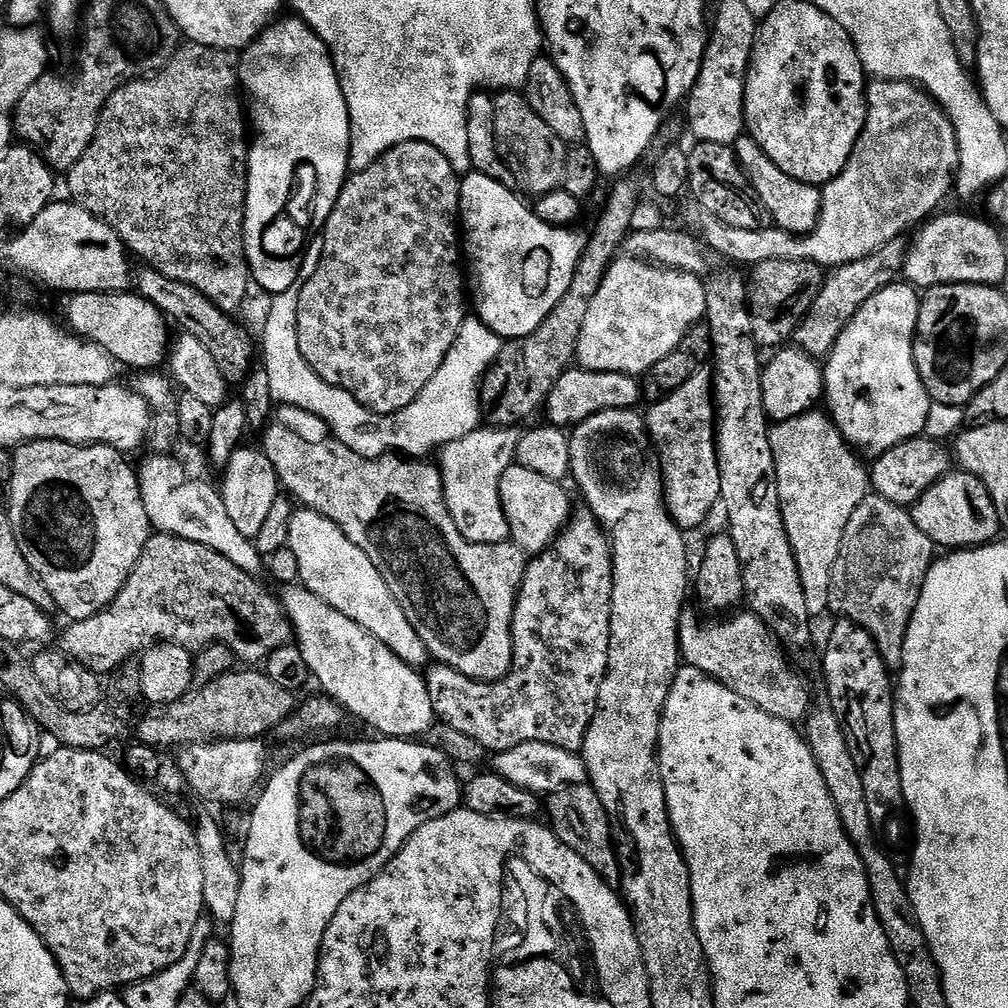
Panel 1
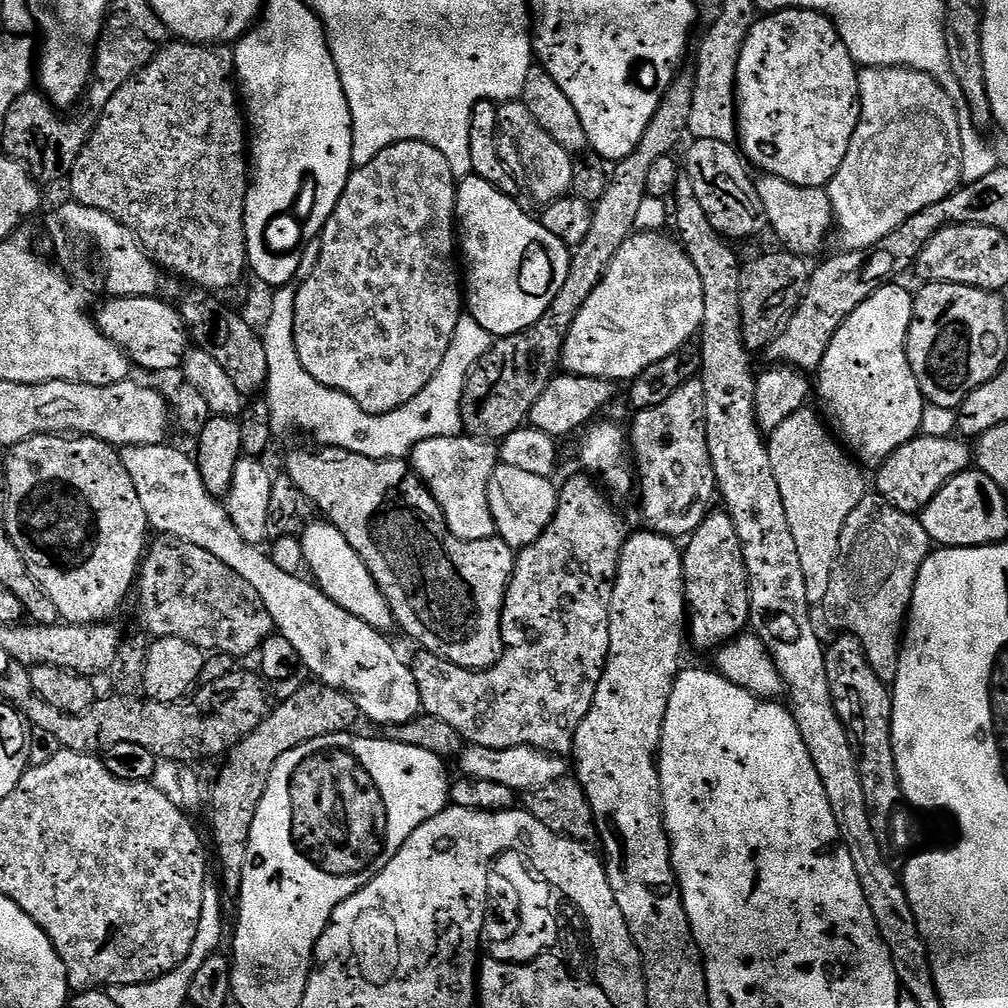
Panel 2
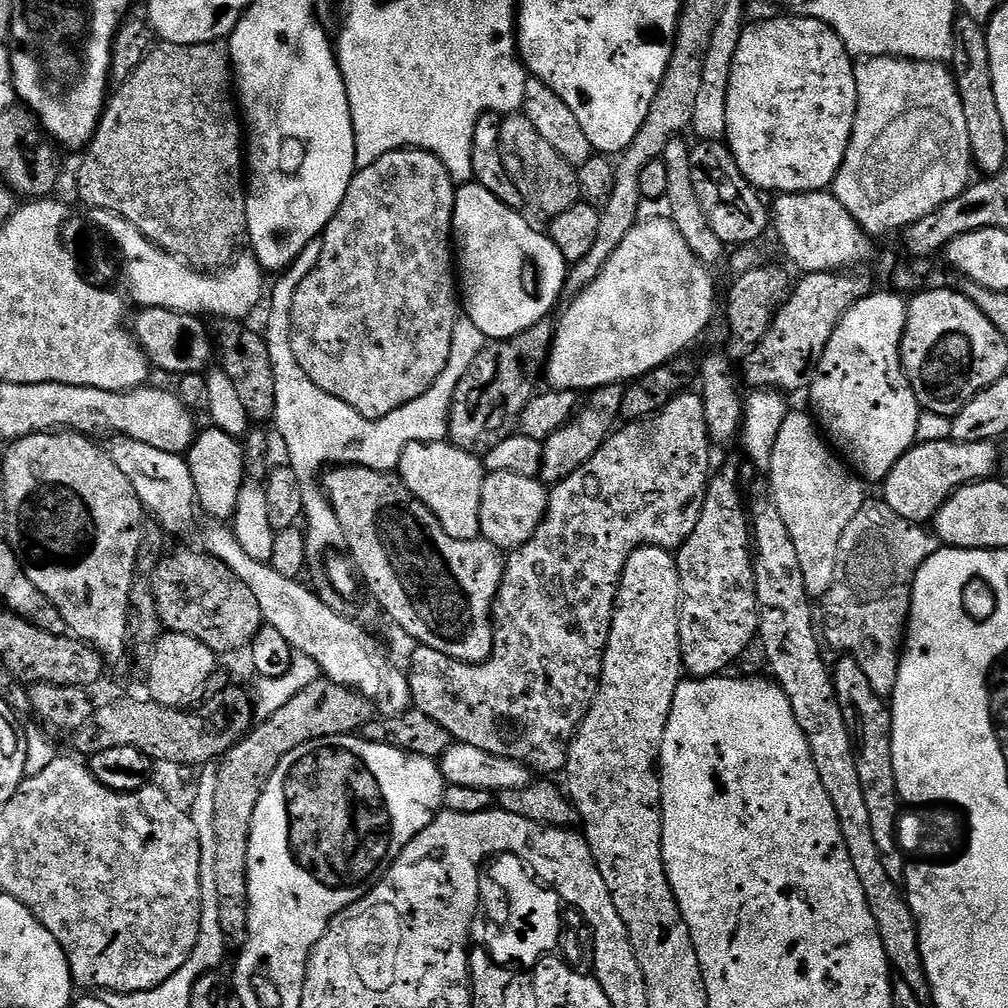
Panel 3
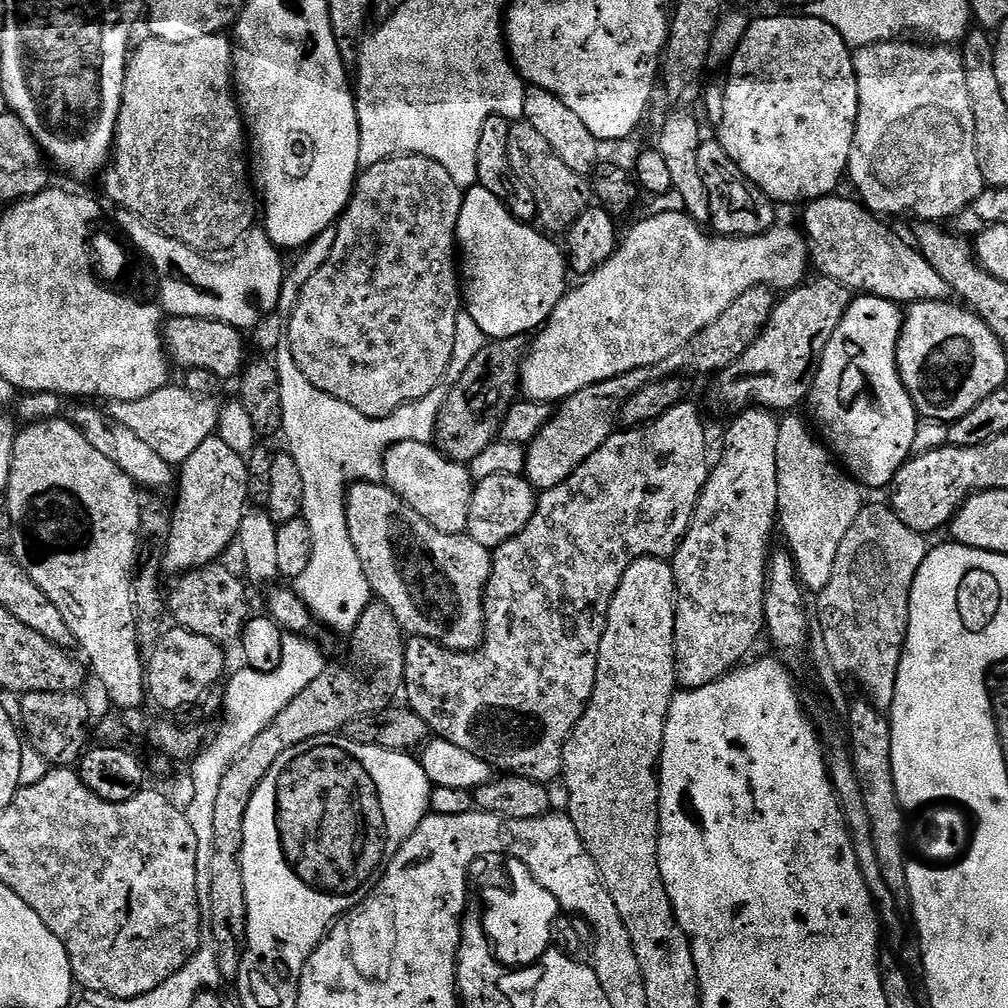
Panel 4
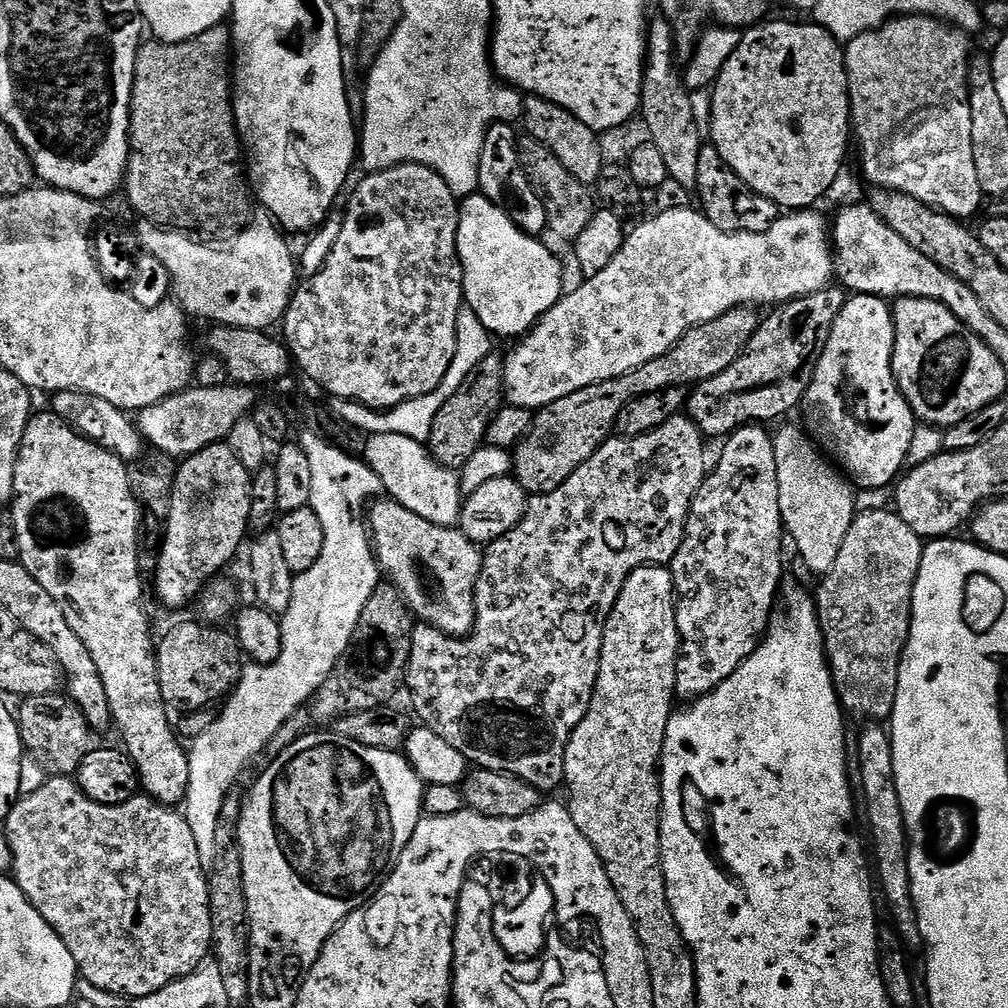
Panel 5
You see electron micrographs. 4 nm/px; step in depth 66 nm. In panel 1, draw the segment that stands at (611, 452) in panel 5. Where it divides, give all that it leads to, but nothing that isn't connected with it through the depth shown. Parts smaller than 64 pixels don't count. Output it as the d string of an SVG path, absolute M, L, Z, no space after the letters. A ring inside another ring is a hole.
M705 366L696 371L687 382L682 382L682 386L678 386L678 390L674 390L666 398L655 401L651 405L652 408L646 412L646 423L648 425L648 439L651 447L660 455L658 459L658 471L664 489L664 504L668 508L669 514L672 515L672 521L676 523L682 530L688 528L696 528L708 515L712 512L712 507L720 504L720 471L718 470L718 458L716 457L716 401L712 399L712 370L711 367ZM580 506L573 511L569 521L560 531L556 541L545 552L533 556L527 561L522 578L520 593L516 595L514 618L512 619L512 665L506 675L500 680L471 680L458 670L436 662L423 673L426 690L430 690L430 702L436 711L439 723L454 726L474 742L482 742L482 746L489 753L505 752L522 742L546 742L550 746L562 746L562 750L580 752L584 746L586 730L596 713L596 703L604 675L608 672L608 655L610 654L610 618L612 617L612 545L606 539L600 523L586 506Z

